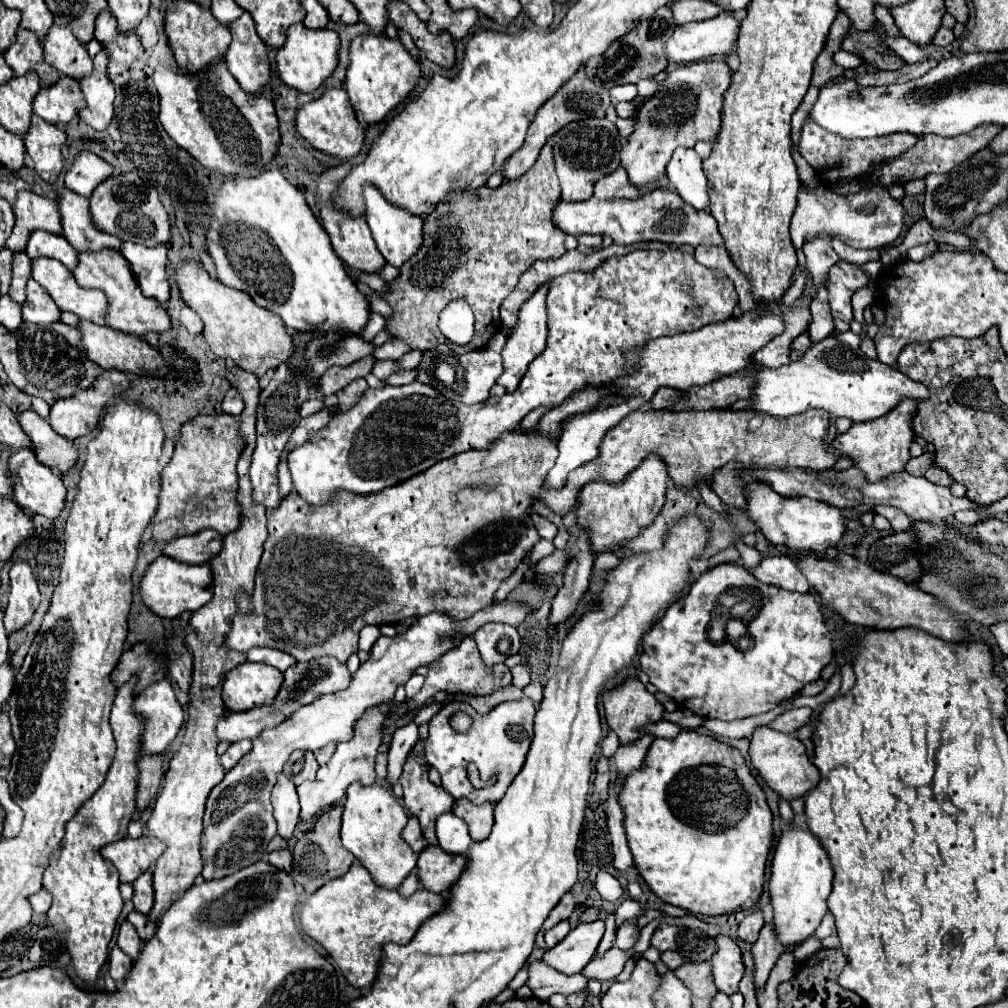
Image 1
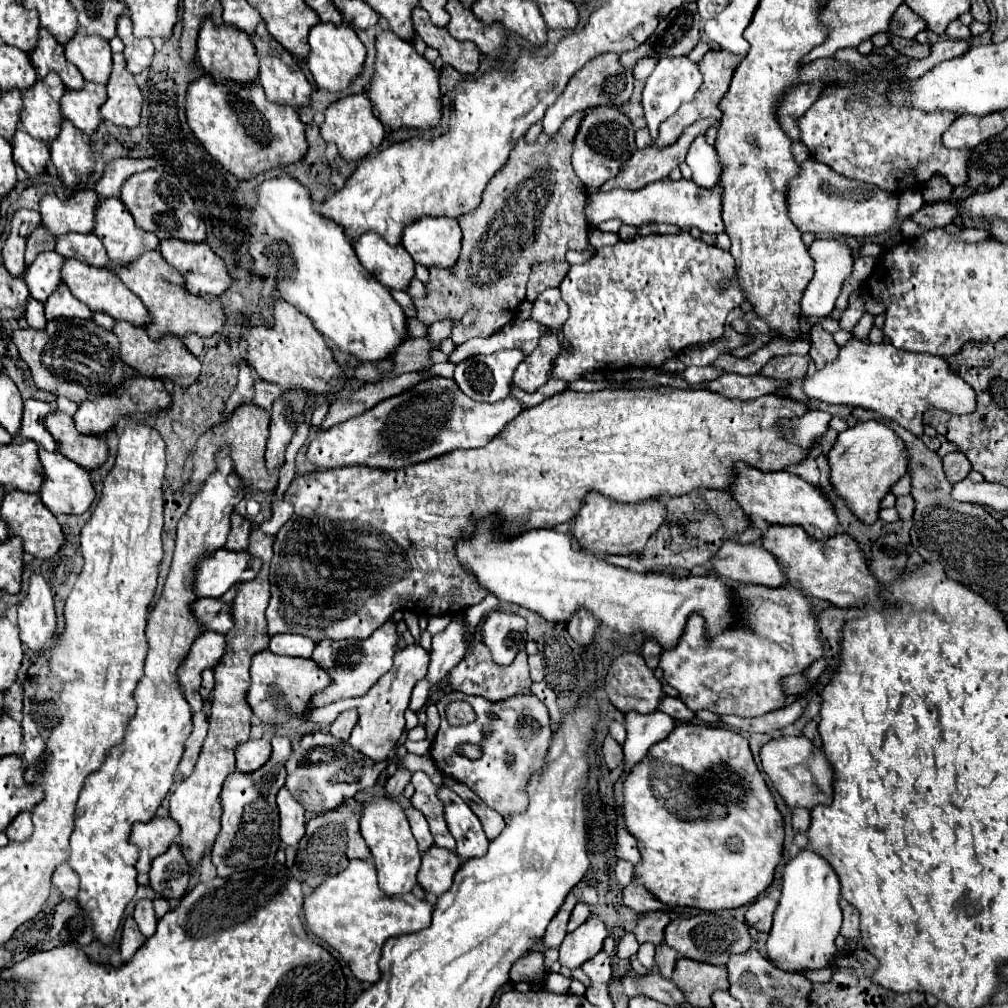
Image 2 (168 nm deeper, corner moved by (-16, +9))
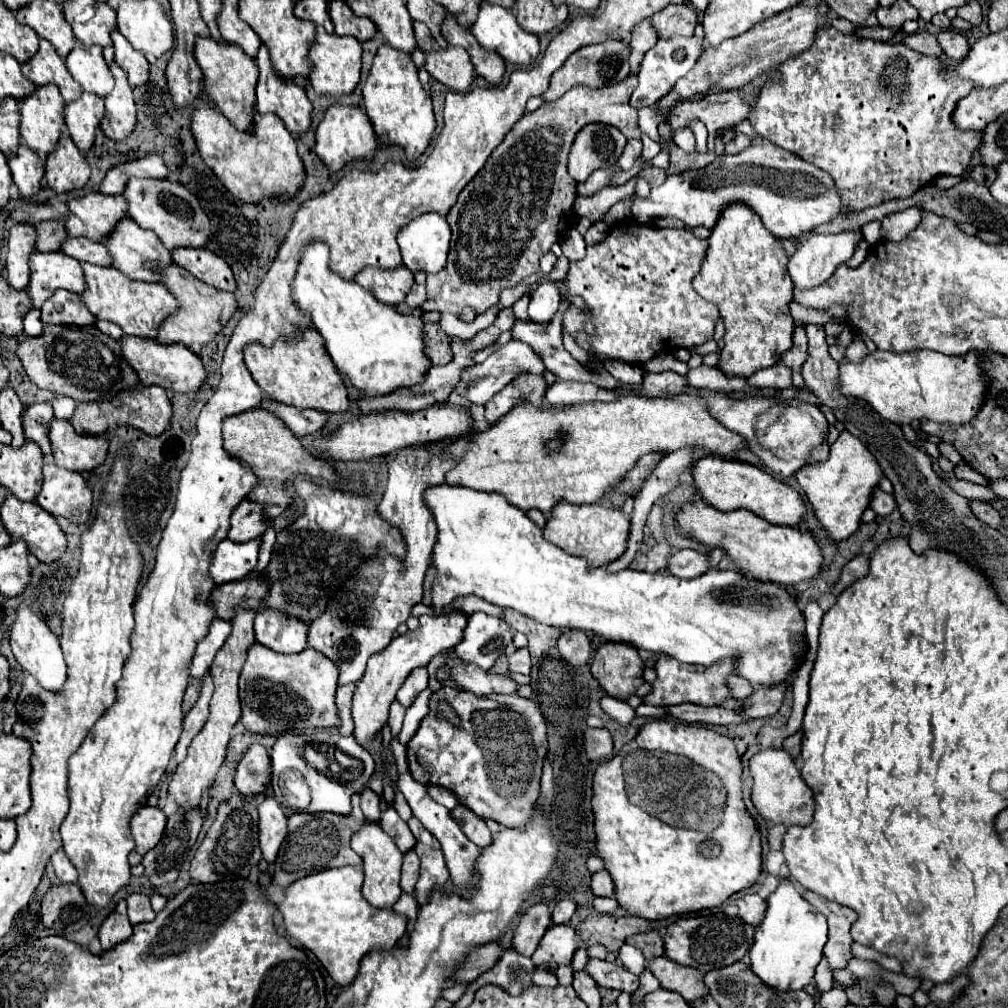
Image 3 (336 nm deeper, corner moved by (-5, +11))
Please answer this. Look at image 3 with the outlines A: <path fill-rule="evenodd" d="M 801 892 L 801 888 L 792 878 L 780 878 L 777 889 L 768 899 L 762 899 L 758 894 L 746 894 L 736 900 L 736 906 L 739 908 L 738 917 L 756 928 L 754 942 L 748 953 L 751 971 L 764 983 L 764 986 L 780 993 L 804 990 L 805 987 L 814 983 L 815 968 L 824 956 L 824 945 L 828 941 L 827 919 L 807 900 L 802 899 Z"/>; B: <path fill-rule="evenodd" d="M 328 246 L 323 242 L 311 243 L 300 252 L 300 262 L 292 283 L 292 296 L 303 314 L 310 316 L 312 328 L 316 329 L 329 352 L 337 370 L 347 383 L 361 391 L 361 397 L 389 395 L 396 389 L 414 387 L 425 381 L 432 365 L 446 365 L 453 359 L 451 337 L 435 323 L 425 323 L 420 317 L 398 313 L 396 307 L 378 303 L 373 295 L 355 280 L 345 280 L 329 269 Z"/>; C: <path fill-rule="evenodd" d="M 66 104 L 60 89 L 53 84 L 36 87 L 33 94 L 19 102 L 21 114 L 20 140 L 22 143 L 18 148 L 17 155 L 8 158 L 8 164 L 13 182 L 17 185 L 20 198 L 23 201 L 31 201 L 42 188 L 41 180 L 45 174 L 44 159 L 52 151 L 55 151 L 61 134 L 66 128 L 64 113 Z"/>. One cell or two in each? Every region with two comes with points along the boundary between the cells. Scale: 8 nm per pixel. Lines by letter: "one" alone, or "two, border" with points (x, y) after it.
A: two, border (766, 899), (766, 911), (756, 928)
B: two, border (424, 324), (424, 348), (432, 364)
C: two, border (22, 143), (34, 150), (43, 159)

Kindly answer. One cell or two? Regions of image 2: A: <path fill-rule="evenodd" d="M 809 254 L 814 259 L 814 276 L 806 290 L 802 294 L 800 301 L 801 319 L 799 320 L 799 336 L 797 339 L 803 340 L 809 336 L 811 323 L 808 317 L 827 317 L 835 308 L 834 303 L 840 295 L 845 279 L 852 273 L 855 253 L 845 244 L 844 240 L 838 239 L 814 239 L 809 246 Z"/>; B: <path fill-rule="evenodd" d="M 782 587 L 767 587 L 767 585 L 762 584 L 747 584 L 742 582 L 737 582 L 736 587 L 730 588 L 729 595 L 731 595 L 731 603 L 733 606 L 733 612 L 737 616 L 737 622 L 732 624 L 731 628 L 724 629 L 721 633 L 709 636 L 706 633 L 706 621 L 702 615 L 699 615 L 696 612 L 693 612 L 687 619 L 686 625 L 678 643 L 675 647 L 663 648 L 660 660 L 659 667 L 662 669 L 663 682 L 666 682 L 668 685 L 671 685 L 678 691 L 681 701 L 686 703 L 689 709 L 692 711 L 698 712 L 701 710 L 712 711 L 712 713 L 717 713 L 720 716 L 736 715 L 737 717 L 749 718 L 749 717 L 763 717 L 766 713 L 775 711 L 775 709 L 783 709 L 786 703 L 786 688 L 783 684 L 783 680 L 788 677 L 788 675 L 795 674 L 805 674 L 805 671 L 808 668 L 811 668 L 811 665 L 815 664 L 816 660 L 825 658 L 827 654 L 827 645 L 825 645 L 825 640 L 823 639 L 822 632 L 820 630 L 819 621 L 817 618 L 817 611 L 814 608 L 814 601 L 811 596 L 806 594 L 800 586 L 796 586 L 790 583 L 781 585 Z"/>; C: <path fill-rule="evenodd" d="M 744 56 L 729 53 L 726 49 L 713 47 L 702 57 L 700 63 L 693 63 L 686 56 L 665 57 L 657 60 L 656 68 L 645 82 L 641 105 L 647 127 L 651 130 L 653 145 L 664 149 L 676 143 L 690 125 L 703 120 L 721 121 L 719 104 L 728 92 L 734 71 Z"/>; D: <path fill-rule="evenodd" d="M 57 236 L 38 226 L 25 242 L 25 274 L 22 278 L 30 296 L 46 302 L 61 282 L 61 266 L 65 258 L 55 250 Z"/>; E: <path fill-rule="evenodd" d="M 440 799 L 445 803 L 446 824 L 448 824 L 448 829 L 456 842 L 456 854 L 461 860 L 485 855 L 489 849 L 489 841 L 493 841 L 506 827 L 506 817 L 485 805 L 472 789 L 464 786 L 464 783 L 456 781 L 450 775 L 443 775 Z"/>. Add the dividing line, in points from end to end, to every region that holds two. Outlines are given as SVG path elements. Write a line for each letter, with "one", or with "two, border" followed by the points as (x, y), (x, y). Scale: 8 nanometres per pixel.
A: one
B: one
C: two, border (697, 63), (702, 77), (699, 87), (692, 98), (685, 100), (658, 126), (655, 138)
D: two, border (54, 250), (43, 250), (26, 268)
E: two, border (442, 785), (446, 785), (453, 790), (468, 805), (481, 823), (485, 836), (489, 840)

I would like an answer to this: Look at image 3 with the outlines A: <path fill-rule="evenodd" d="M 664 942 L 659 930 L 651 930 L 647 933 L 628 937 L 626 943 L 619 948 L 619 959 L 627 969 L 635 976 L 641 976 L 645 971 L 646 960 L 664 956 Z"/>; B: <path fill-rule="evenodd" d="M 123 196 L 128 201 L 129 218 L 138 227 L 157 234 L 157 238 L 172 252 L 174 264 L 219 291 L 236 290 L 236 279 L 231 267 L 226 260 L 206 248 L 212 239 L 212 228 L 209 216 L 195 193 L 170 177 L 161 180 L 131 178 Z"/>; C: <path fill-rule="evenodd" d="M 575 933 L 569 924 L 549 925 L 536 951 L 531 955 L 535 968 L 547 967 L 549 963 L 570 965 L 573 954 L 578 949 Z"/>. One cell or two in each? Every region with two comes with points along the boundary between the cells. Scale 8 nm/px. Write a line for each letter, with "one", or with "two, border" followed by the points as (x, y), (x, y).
A: two, border (626, 943), (635, 946), (646, 959)
B: two, border (205, 248), (184, 246), (177, 247), (172, 252)
C: one

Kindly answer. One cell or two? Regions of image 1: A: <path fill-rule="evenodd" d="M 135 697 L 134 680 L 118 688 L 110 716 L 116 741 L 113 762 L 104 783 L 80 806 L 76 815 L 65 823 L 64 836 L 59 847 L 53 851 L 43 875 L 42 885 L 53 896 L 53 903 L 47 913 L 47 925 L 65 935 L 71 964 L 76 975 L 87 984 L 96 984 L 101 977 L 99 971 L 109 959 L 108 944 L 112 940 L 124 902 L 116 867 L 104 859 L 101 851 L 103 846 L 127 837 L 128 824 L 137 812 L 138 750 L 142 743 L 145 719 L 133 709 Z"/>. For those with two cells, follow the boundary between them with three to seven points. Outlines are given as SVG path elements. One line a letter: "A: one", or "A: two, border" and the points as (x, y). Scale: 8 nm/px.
A: one

